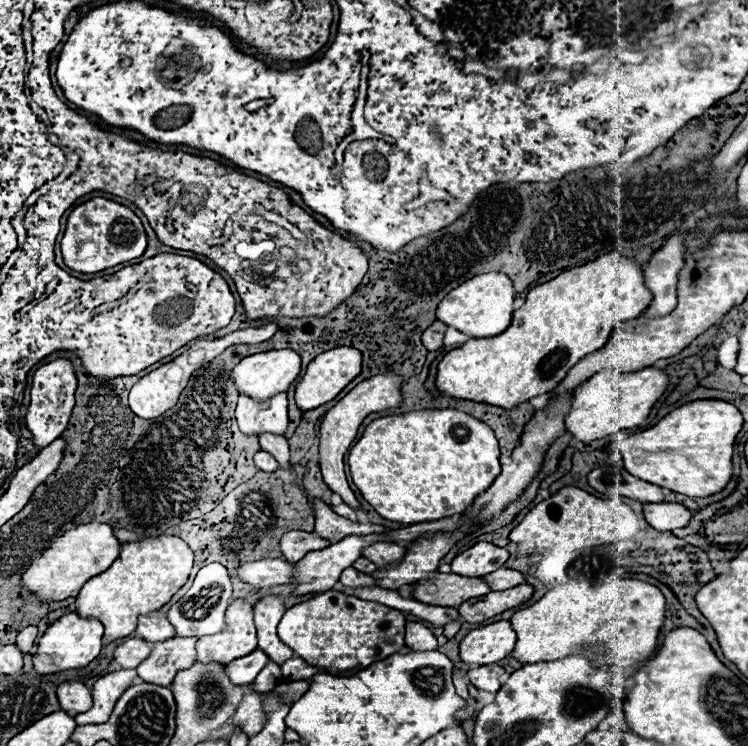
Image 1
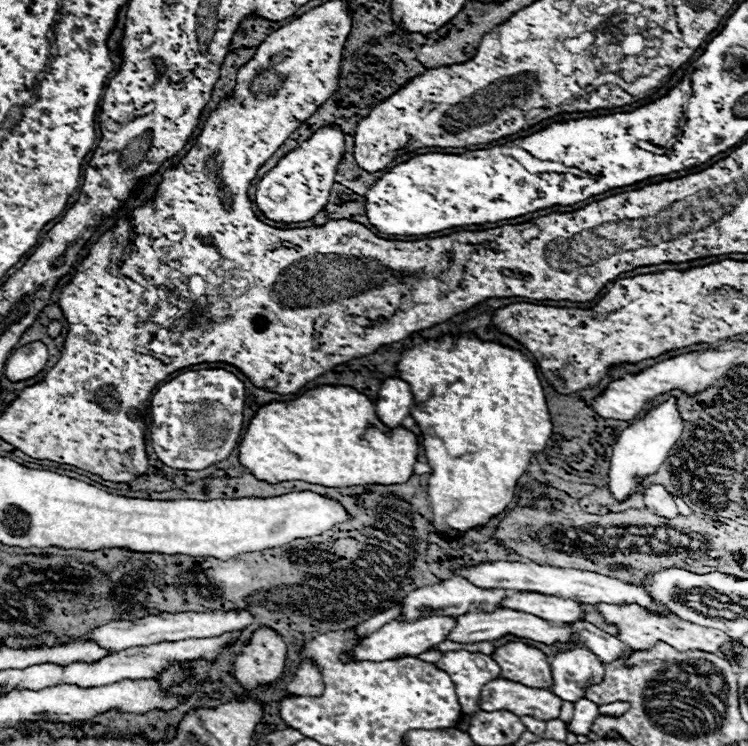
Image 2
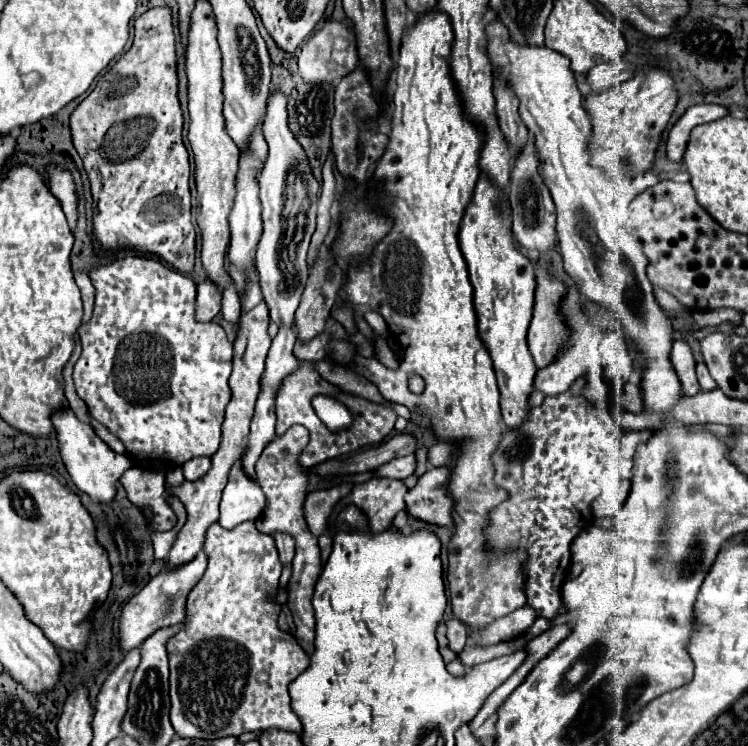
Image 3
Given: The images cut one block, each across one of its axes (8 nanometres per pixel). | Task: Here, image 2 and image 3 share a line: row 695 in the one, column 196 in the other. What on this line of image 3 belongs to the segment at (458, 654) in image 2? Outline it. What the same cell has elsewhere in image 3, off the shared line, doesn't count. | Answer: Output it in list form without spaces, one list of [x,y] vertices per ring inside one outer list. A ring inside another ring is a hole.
[[[198,456],[198,458],[192,458],[188,460],[182,470],[184,470],[184,478],[186,480],[200,480],[208,468],[212,468],[212,458],[210,456]]]

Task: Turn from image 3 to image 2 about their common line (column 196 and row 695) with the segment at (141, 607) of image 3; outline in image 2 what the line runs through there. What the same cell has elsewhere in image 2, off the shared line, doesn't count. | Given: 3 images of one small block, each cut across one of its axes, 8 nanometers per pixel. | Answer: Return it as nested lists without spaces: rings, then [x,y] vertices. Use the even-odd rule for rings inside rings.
[[[588,648],[562,650],[552,658],[550,664],[554,676],[552,692],[566,702],[584,698],[584,686],[602,682],[604,676],[602,662]]]

